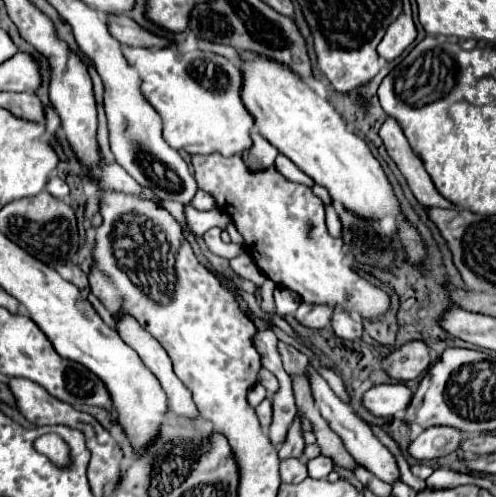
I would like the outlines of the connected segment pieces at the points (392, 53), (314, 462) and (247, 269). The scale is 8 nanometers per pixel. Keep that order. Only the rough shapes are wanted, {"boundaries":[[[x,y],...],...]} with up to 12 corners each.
{"boundaries":[[[406,6],[378,44],[392,62],[416,40],[412,12]],[[326,456],[308,460],[308,476],[326,478],[334,462]],[[246,252],[232,258],[230,266],[236,274],[258,280],[258,266]]]}

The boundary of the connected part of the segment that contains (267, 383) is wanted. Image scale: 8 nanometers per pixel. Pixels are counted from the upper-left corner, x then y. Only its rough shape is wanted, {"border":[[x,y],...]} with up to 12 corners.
{"border":[[260,370],[258,382],[274,394],[278,380],[270,370]]}

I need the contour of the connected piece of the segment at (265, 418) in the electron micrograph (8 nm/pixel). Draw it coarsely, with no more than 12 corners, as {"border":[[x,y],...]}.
{"border":[[272,400],[256,406],[258,420],[266,430],[272,422]]}

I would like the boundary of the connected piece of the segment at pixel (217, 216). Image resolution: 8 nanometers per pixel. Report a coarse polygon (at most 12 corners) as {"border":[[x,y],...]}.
{"border":[[184,208],[190,232],[204,234],[232,222],[222,210]]}

